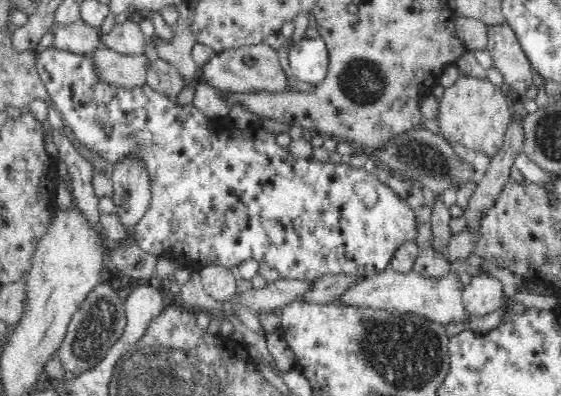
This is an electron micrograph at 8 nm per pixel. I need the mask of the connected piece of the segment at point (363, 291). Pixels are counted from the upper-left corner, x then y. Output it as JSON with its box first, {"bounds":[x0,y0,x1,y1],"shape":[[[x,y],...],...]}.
{"bounds":[335,268,470,324],"shape":[[[391,268],[379,274],[367,275],[355,279],[343,294],[335,298],[335,304],[346,304],[347,307],[371,307],[383,309],[388,313],[415,313],[439,324],[451,324],[459,320],[470,320],[463,307],[463,285],[455,272],[440,277],[424,277],[415,271],[401,273]]]}

